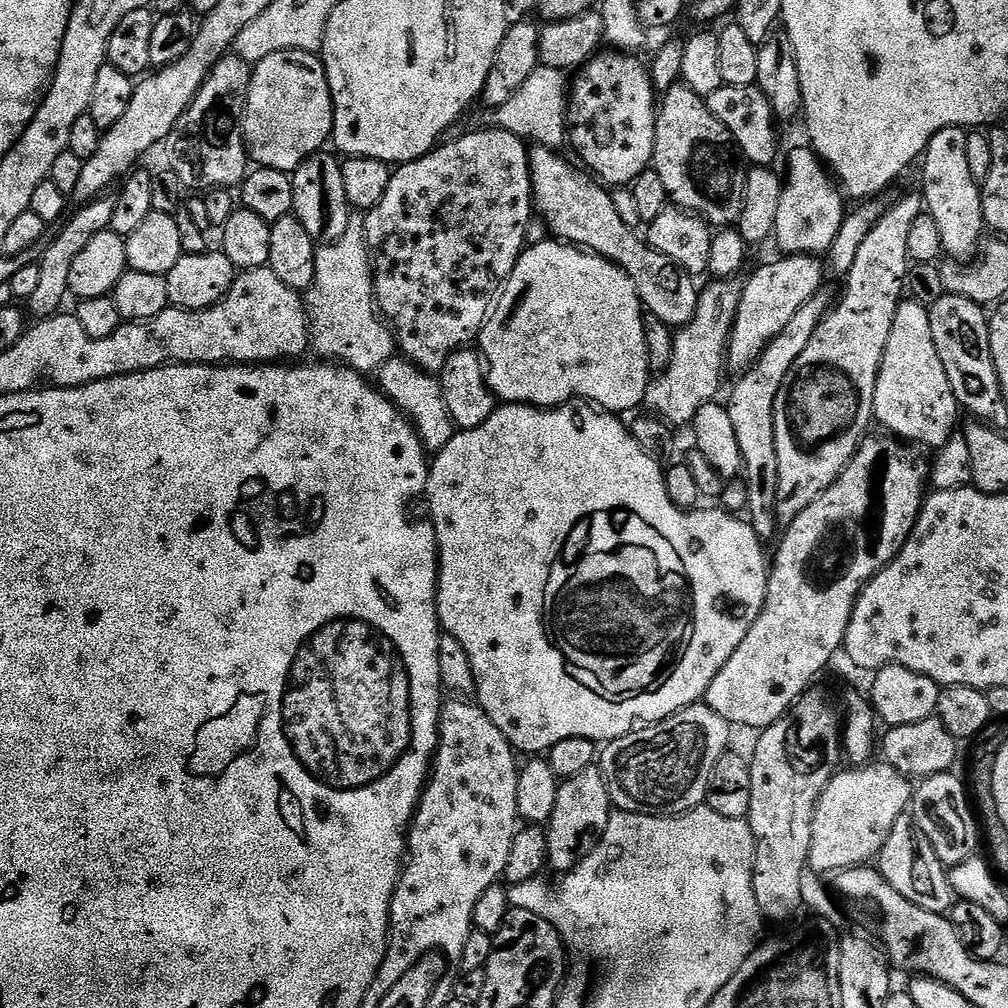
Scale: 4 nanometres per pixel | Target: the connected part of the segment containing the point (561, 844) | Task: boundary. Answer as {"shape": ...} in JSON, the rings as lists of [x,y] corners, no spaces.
{"shape":[[[593,766],[574,774],[574,778],[563,781],[554,802],[554,814],[548,820],[548,863],[557,874],[572,872],[598,846],[606,826],[610,822],[614,805],[604,776],[599,767]]]}

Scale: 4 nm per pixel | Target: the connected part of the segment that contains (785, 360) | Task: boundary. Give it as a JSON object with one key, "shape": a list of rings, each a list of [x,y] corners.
{"shape":[[[821,294],[810,298],[810,302],[806,302],[806,306],[802,306],[798,314],[794,314],[794,318],[790,318],[786,330],[782,330],[782,334],[778,334],[778,338],[770,342],[770,346],[758,357],[756,363],[737,379],[740,381],[733,386],[732,397],[726,400],[730,422],[734,422],[734,434],[738,438],[738,450],[742,450],[744,459],[742,479],[748,491],[747,515],[752,529],[764,542],[768,542],[772,535],[775,537],[776,528],[778,529],[778,450],[774,438],[774,402],[798,354],[806,350],[810,338],[814,338],[814,332],[830,311],[826,296]]]}

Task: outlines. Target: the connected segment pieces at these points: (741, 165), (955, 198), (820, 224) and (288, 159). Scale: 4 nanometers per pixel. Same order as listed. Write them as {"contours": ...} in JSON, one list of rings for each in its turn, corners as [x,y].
{"contours":[[[[686,83],[676,84],[659,101],[651,167],[662,178],[675,207],[700,217],[716,230],[739,225],[746,202],[749,165],[730,130],[710,114],[707,99],[694,94]]],[[[963,128],[938,130],[930,138],[928,149],[924,151],[924,207],[926,215],[934,218],[938,226],[944,256],[949,261],[972,262],[977,259],[985,239],[984,194],[981,185],[970,174],[970,161],[966,158],[968,132]]],[[[811,147],[796,148],[788,156],[788,169],[783,169],[782,179],[782,202],[778,205],[778,219],[774,222],[774,244],[781,249],[781,253],[790,256],[814,256],[819,257],[834,246],[834,238],[838,238],[838,230],[842,230],[842,222],[846,215],[846,197],[837,181],[830,175],[819,156],[812,151]]],[[[286,50],[270,54],[254,65],[250,78],[248,101],[244,111],[244,147],[253,165],[289,174],[321,151],[332,139],[332,95],[326,78],[324,61],[317,53]]]]}

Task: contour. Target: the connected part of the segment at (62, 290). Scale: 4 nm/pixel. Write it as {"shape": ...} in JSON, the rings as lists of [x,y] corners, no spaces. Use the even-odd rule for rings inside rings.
{"shape":[[[105,194],[99,200],[89,200],[80,206],[80,210],[65,221],[59,229],[60,234],[51,242],[44,252],[44,260],[39,261],[41,281],[38,282],[38,290],[26,301],[29,313],[33,312],[36,320],[46,320],[50,316],[57,315],[64,304],[64,296],[69,295],[68,283],[70,282],[70,266],[74,266],[74,258],[82,254],[82,249],[94,238],[94,234],[107,232],[112,227],[112,219],[116,213],[116,200],[111,195]]]}

